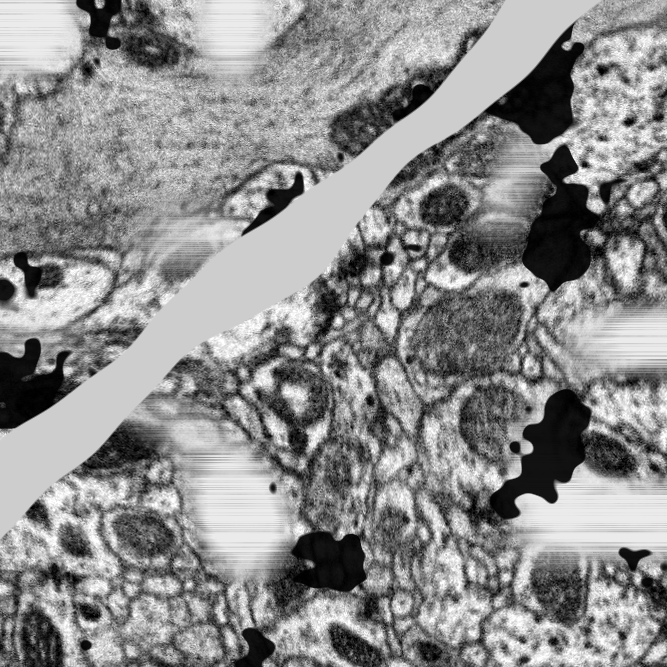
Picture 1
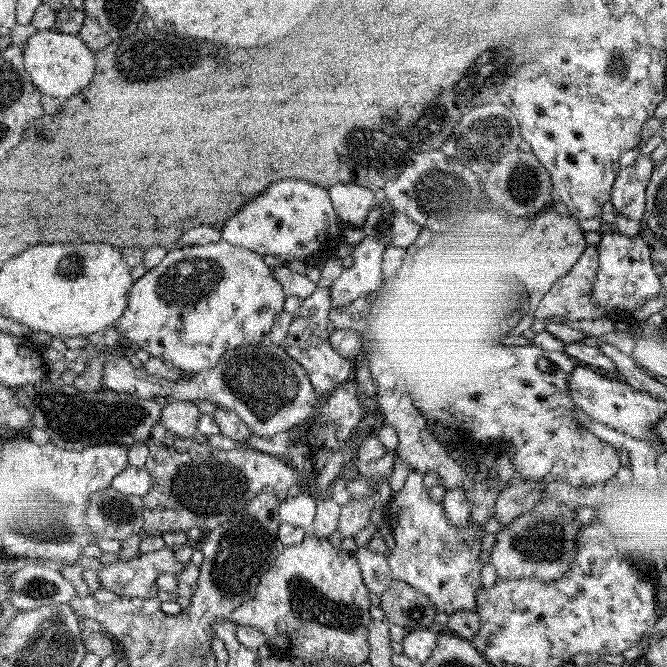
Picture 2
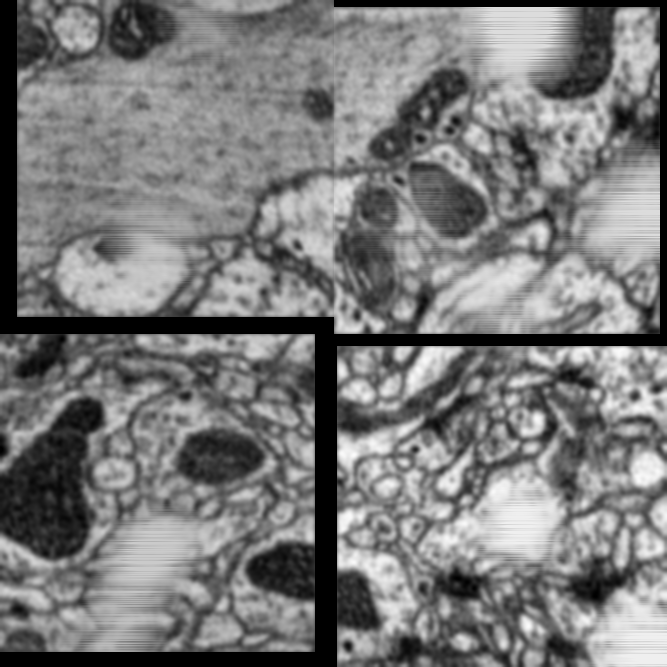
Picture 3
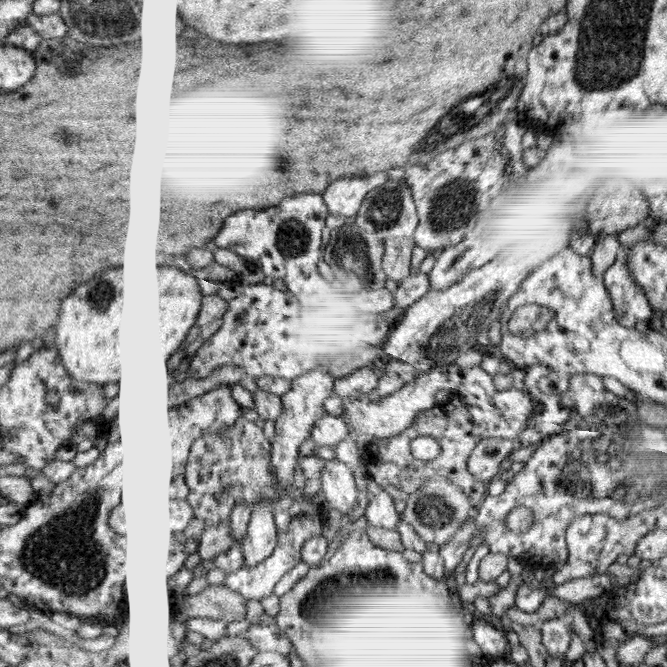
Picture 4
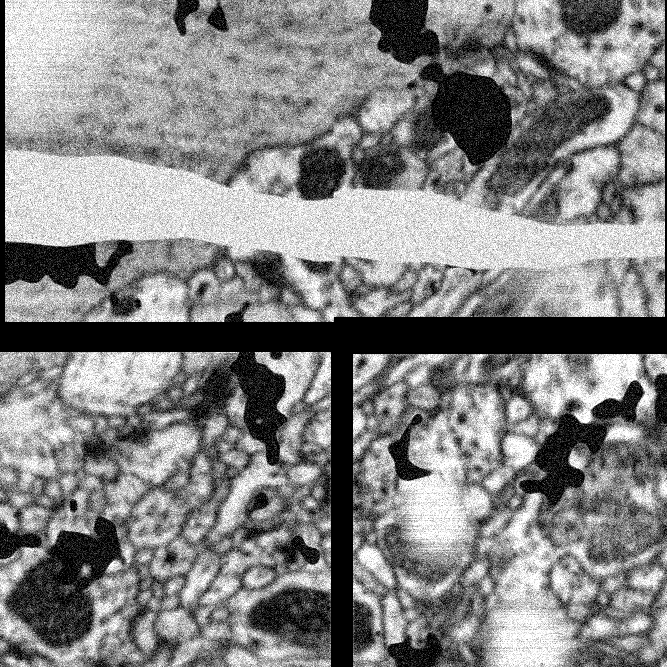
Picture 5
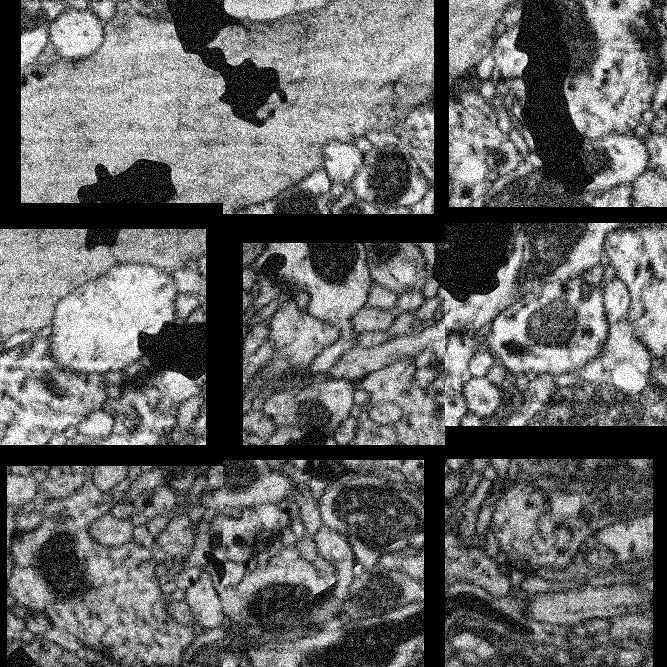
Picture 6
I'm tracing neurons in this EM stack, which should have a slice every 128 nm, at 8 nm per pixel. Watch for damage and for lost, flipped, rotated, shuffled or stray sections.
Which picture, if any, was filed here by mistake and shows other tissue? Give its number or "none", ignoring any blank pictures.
none

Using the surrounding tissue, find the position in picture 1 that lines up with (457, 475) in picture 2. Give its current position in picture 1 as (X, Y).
(477, 529)

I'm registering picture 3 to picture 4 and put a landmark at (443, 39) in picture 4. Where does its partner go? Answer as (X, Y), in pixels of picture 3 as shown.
(362, 41)

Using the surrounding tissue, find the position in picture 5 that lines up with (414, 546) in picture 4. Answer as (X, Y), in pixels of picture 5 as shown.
(397, 590)

